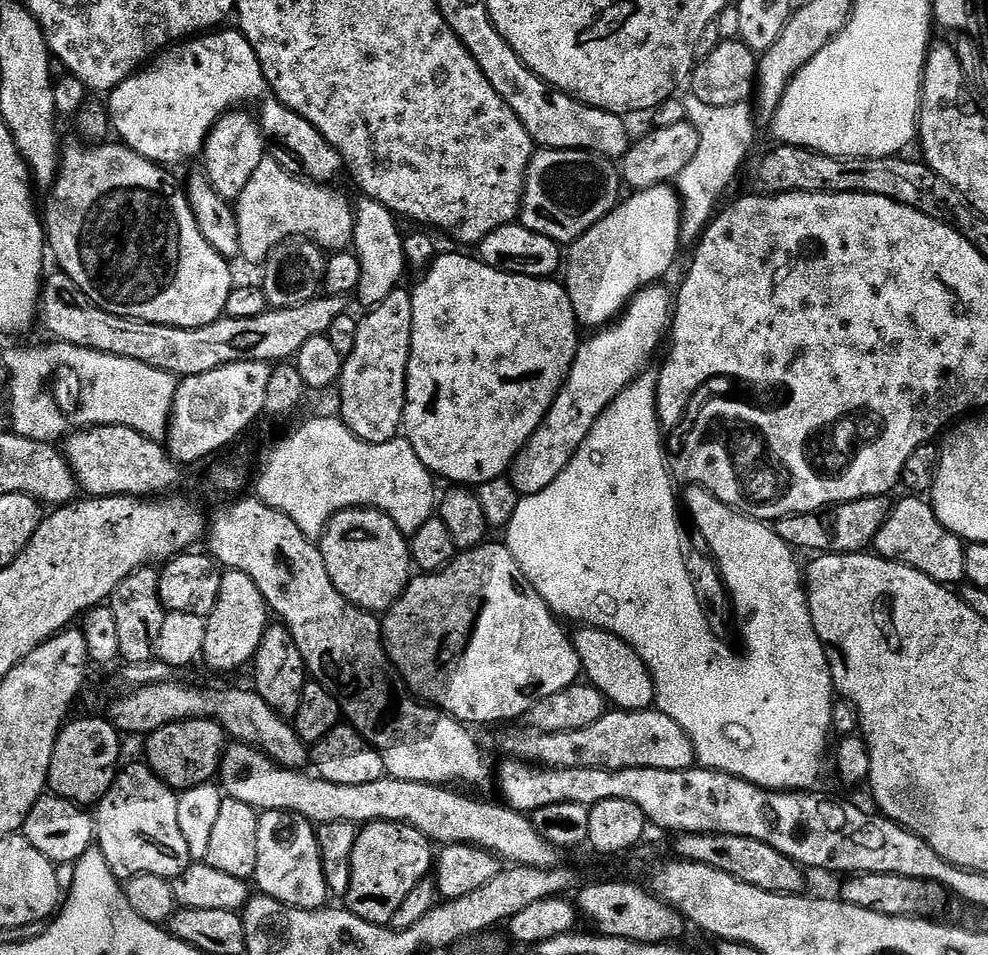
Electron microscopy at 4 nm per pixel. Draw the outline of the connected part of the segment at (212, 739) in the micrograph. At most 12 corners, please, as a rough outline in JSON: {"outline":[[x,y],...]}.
{"outline":[[183,720],[147,737],[146,763],[177,793],[220,771],[226,731]]}

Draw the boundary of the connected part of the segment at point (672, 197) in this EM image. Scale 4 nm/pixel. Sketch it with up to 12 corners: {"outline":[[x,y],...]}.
{"outline":[[633,191],[566,252],[577,321],[599,330],[671,270],[680,198]]}

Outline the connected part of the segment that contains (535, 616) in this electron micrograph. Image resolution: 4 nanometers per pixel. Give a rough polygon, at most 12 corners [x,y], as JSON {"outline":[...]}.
{"outline":[[507,543],[413,575],[382,620],[411,695],[519,721],[582,676]]}

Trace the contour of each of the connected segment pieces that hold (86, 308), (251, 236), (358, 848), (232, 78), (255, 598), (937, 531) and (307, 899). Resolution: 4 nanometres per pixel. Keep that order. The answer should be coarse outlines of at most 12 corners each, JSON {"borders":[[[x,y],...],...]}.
{"borders":[[[66,273],[43,281],[49,337],[177,378],[291,361],[349,311],[321,294],[179,328],[110,314]],[[254,170],[234,207],[240,256],[284,240],[352,244],[353,201],[289,172]],[[409,824],[356,833],[346,907],[391,925],[434,868]],[[239,30],[159,53],[112,89],[124,147],[201,155],[227,112],[269,91]],[[228,570],[206,619],[203,663],[255,661],[270,609],[250,574]],[[927,499],[891,505],[875,555],[956,586],[965,541]],[[260,812],[254,884],[323,908],[328,883],[312,821]]]}

